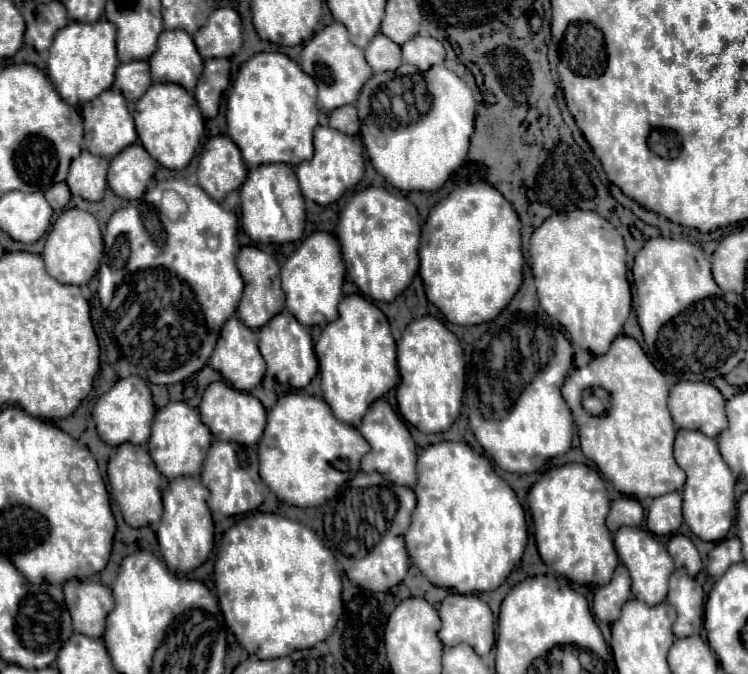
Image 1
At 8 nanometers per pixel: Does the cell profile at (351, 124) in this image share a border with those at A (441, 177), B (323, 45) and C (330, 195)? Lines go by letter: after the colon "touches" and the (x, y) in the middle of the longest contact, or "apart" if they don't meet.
A: touches (358, 117)
B: touches (339, 106)
C: touches (340, 130)

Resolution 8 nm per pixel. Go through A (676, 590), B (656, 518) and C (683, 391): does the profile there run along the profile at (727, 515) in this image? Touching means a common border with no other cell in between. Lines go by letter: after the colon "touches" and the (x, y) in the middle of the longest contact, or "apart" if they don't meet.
A: apart
B: touches (682, 507)
C: touches (698, 430)

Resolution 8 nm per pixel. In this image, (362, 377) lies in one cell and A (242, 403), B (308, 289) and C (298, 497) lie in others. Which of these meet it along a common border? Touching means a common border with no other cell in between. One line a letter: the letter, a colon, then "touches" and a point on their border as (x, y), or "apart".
A: apart
B: touches (337, 312)
C: touches (334, 414)

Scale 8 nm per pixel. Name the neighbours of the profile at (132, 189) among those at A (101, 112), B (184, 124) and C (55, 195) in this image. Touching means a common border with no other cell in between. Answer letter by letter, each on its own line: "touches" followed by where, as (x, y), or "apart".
A: touches (124, 150)
B: touches (149, 153)
C: apart

